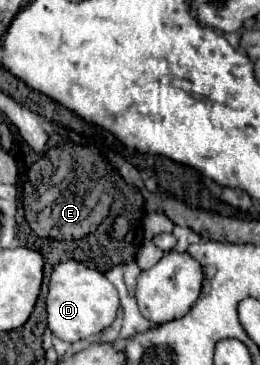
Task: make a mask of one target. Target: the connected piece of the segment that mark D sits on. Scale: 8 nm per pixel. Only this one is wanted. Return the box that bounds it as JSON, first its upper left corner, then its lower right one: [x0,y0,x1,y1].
[47,260,119,342]

